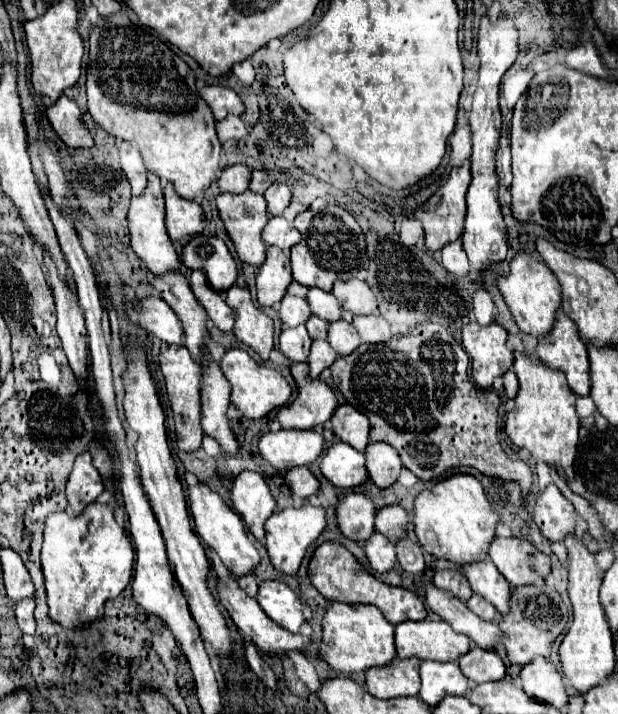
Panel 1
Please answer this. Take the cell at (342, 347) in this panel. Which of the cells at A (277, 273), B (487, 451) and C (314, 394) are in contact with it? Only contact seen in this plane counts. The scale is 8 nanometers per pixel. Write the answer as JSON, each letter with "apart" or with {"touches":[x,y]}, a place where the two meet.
{"A":"apart","B":{"touches":[351,352]},"C":"apart"}

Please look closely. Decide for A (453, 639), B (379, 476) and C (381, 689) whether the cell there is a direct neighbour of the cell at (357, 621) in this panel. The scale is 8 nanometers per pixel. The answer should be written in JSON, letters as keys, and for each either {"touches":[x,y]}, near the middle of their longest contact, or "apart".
{"A":{"touches":[394,642]},"B":"apart","C":{"touches":[380,667]}}

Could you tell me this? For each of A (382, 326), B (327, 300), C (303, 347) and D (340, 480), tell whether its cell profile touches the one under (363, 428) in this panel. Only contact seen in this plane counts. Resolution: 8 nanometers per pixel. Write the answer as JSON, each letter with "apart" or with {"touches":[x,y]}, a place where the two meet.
{"A":"apart","B":"apart","C":"apart","D":{"touches":[350,445]}}

